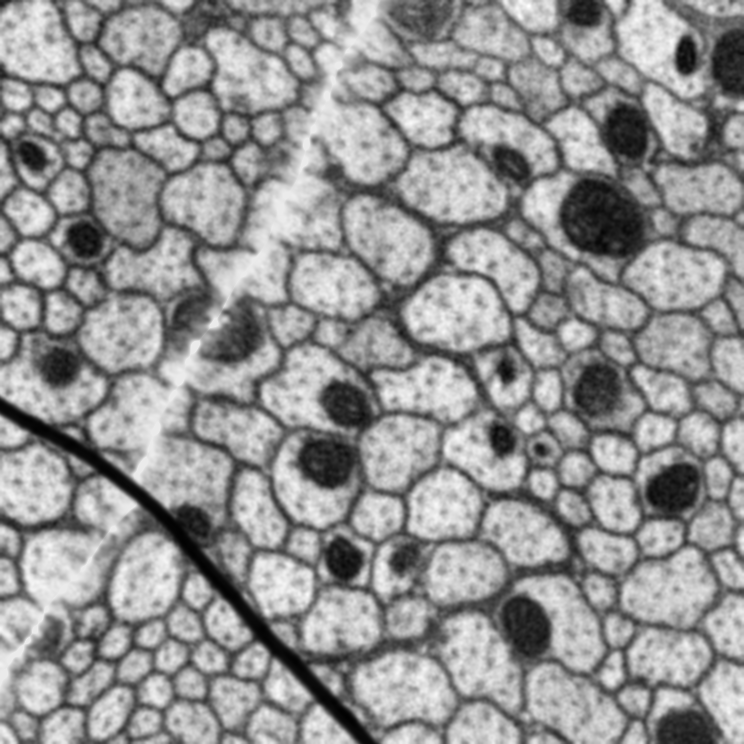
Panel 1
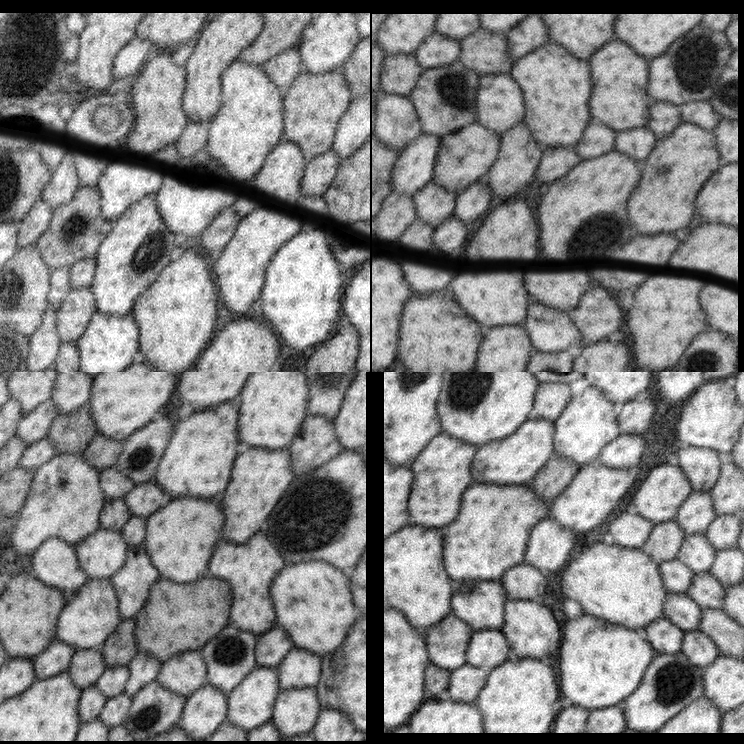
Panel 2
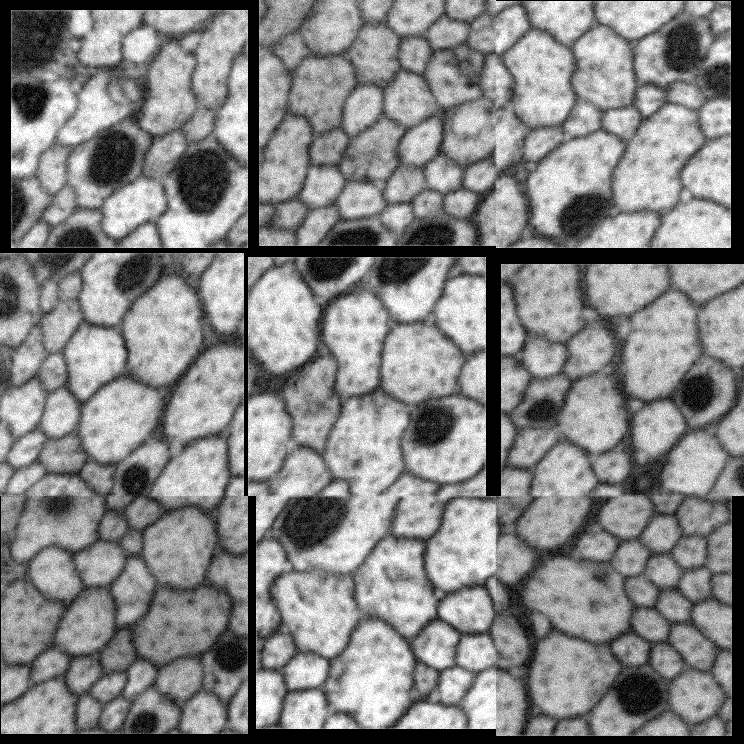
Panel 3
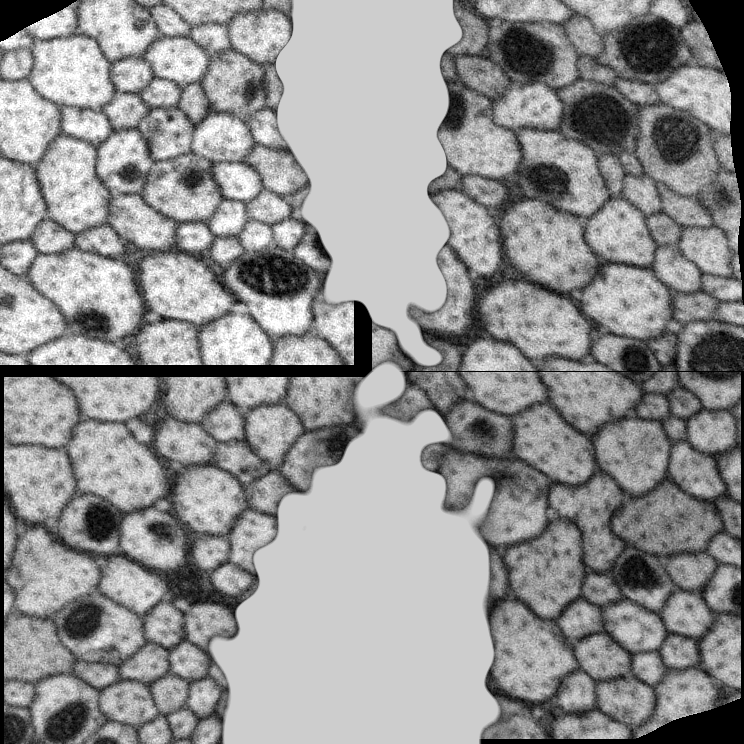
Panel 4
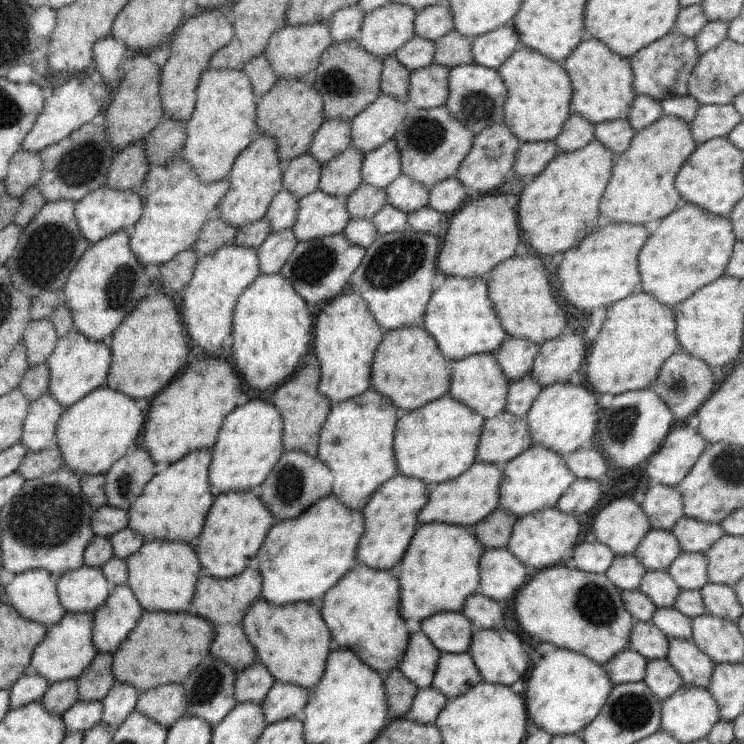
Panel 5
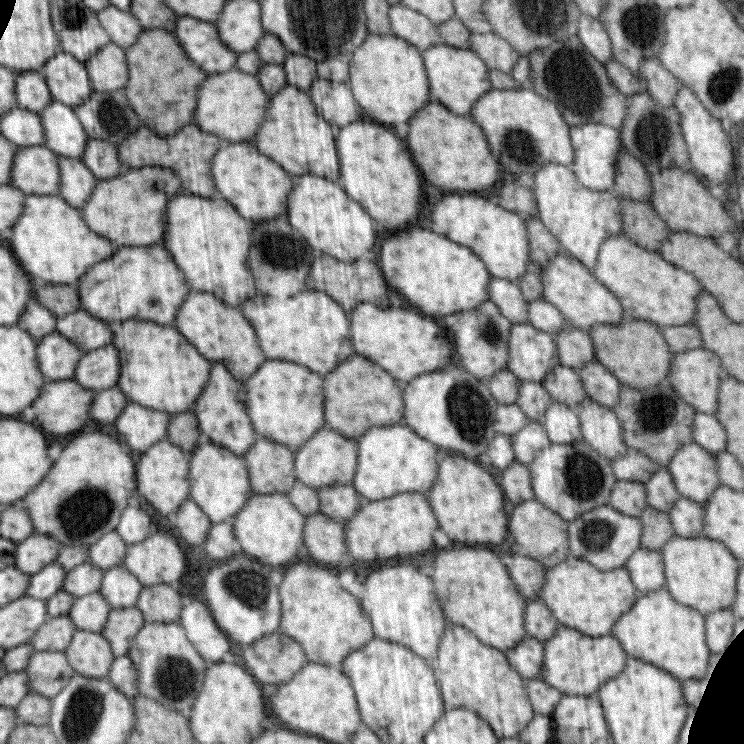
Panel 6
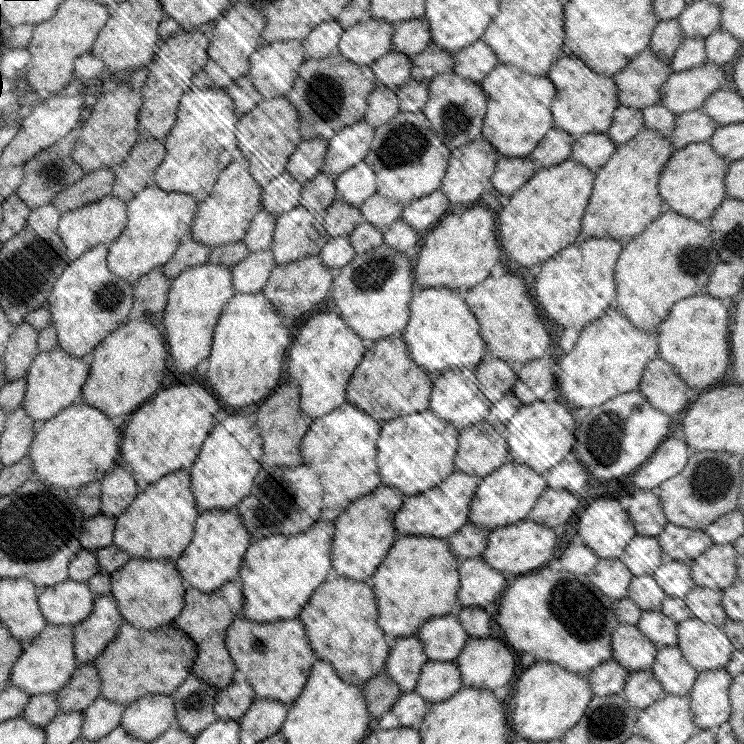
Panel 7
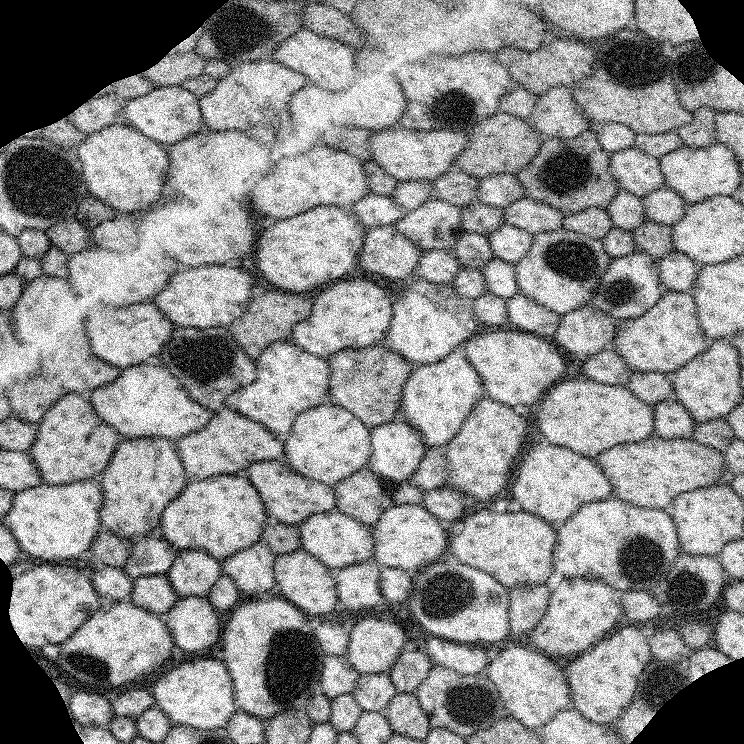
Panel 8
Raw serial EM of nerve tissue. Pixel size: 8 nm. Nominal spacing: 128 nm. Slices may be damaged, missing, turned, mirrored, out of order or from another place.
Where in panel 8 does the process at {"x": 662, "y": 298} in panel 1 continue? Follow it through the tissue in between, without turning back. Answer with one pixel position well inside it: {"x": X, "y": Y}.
{"x": 457, "y": 93}

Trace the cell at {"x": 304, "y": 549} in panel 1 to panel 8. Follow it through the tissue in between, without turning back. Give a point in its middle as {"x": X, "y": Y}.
{"x": 360, "y": 496}

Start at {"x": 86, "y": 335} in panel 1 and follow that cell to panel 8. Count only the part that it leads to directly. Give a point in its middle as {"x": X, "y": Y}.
{"x": 72, "y": 442}

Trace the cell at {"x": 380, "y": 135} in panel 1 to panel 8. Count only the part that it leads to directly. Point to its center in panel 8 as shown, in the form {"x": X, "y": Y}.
{"x": 122, "y": 167}

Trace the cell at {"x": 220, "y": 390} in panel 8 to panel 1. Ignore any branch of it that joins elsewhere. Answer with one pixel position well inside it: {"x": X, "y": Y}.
{"x": 289, "y": 323}

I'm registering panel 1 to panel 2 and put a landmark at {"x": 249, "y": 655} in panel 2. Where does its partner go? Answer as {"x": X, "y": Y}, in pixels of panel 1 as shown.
{"x": 74, "y": 252}

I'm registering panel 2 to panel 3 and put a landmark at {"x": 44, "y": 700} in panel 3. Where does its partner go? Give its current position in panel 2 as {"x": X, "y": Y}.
{"x": 37, "y": 702}

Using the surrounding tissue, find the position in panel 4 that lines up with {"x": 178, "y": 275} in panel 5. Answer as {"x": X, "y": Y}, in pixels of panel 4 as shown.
{"x": 502, "y": 198}

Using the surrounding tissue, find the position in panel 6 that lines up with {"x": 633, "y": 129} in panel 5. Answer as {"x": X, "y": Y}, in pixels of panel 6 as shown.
{"x": 531, "y": 691}

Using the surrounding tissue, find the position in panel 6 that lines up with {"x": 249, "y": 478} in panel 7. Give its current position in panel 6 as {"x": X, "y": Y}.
{"x": 305, "y": 224}

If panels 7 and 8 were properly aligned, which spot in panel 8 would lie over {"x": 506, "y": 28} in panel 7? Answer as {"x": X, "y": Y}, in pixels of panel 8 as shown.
{"x": 737, "y": 284}

